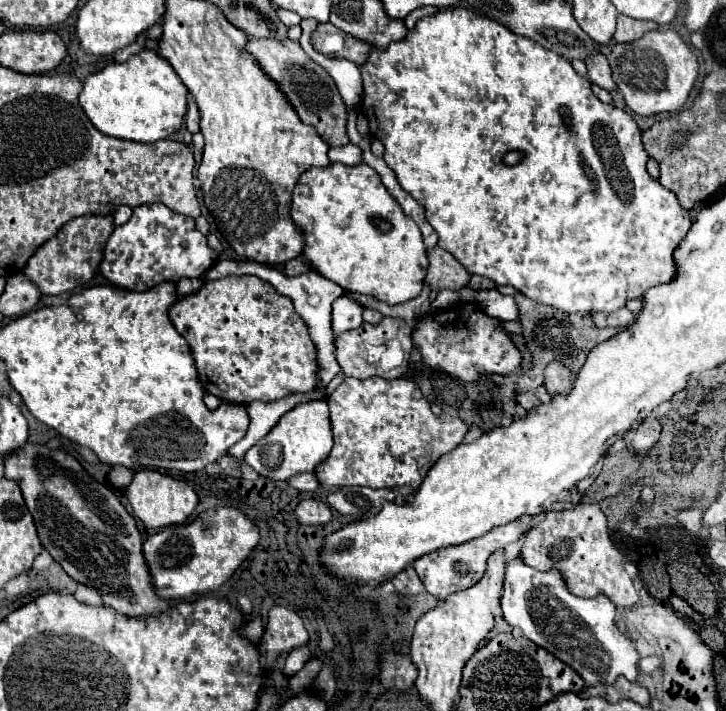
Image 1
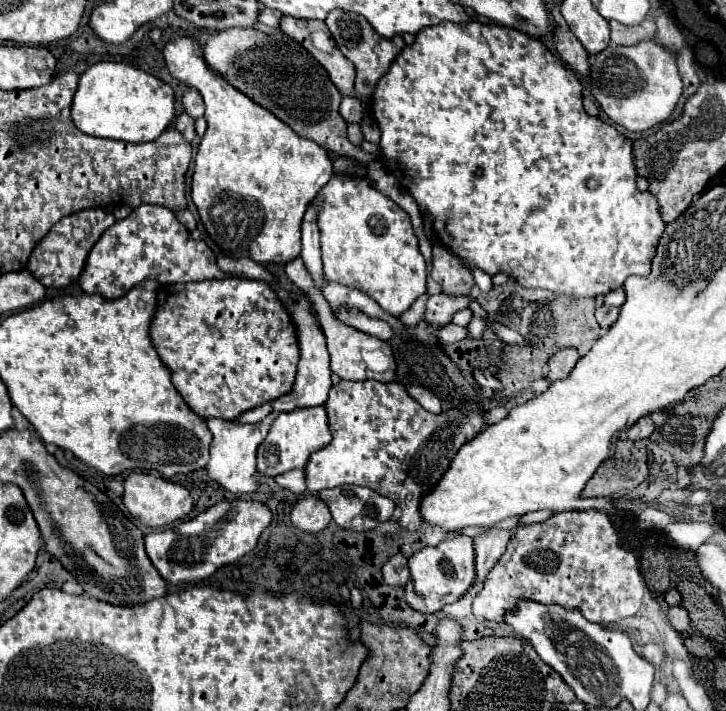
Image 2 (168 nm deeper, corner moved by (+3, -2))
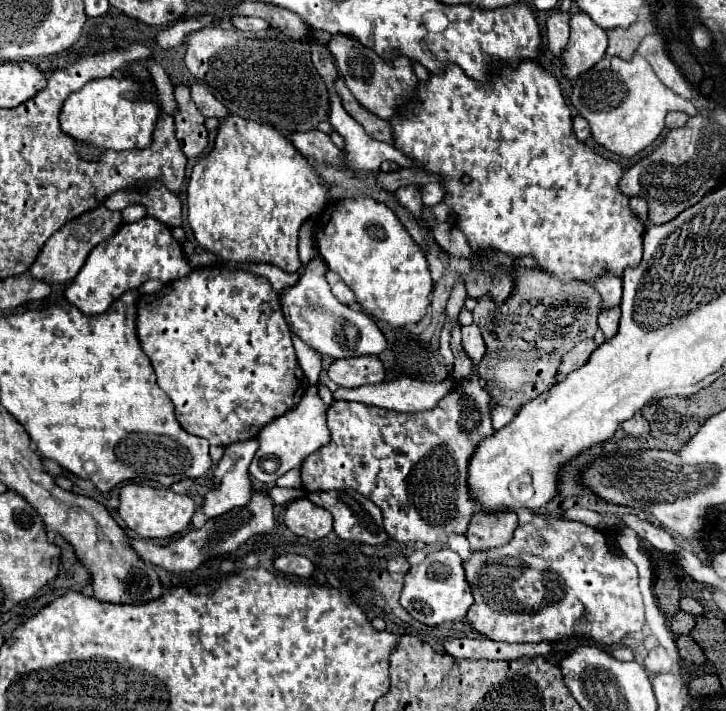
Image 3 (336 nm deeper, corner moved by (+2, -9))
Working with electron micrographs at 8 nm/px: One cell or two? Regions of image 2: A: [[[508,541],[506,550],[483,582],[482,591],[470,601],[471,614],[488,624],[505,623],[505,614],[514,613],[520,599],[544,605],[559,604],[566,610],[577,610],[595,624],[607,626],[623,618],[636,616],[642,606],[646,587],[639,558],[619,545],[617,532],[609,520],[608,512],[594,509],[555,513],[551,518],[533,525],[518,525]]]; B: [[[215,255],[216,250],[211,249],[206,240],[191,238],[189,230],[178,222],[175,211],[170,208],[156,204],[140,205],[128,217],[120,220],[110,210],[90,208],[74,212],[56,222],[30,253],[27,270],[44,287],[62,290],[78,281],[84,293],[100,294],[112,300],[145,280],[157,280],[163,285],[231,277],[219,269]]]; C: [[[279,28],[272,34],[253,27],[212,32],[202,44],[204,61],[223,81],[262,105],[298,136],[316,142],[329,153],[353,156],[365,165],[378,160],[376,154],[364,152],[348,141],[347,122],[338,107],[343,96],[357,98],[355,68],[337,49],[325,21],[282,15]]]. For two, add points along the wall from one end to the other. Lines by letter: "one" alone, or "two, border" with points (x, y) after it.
A: one
B: two, border (116, 219), (101, 234), (87, 253), (80, 275), (77, 278), (78, 280)
C: two, border (280, 30), (295, 39), (323, 67), (331, 83), (342, 96)

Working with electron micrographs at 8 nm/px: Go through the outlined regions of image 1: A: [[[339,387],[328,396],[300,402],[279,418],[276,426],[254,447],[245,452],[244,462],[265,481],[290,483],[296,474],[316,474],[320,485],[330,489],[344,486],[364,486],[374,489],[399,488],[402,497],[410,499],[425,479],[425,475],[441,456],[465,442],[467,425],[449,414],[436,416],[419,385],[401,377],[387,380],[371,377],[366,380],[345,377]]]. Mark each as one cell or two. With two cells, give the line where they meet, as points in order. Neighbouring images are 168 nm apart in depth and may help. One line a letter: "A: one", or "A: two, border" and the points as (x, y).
A: two, border (327, 398), (326, 404), (329, 412), (333, 445), (326, 458), (314, 471)

